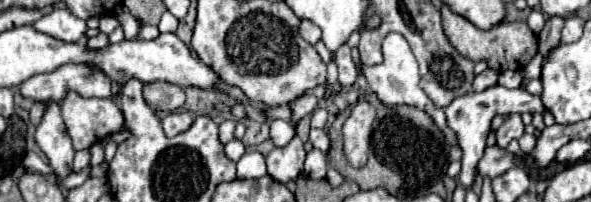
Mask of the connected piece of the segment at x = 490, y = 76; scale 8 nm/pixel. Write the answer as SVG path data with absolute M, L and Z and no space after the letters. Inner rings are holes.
M484 70L482 74L478 74L476 78L474 78L474 84L472 84L472 90L474 92L484 92L486 88L490 88L490 86L496 86L498 84L498 72L496 70Z

